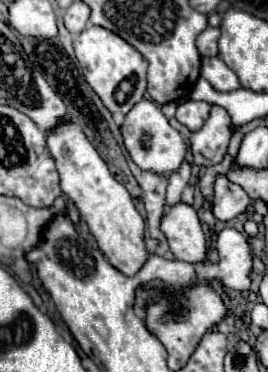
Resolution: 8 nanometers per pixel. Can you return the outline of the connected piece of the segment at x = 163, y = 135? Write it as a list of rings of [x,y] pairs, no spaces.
[[[140,100],[138,104],[134,104],[132,110],[124,116],[120,132],[134,164],[142,170],[150,170],[156,174],[170,174],[180,166],[180,162],[186,156],[186,142],[182,140],[180,132],[168,124],[168,118],[162,114],[160,106],[152,100]]]

